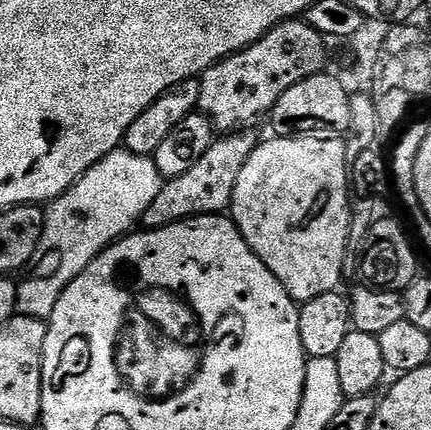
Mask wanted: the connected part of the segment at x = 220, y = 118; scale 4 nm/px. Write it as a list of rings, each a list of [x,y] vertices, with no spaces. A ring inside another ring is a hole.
[[[305,20],[277,24],[261,40],[213,64],[199,78],[201,96],[198,109],[219,132],[238,132],[254,127],[258,118],[266,119],[271,110],[293,88],[309,76],[324,73],[327,46],[323,34]]]

